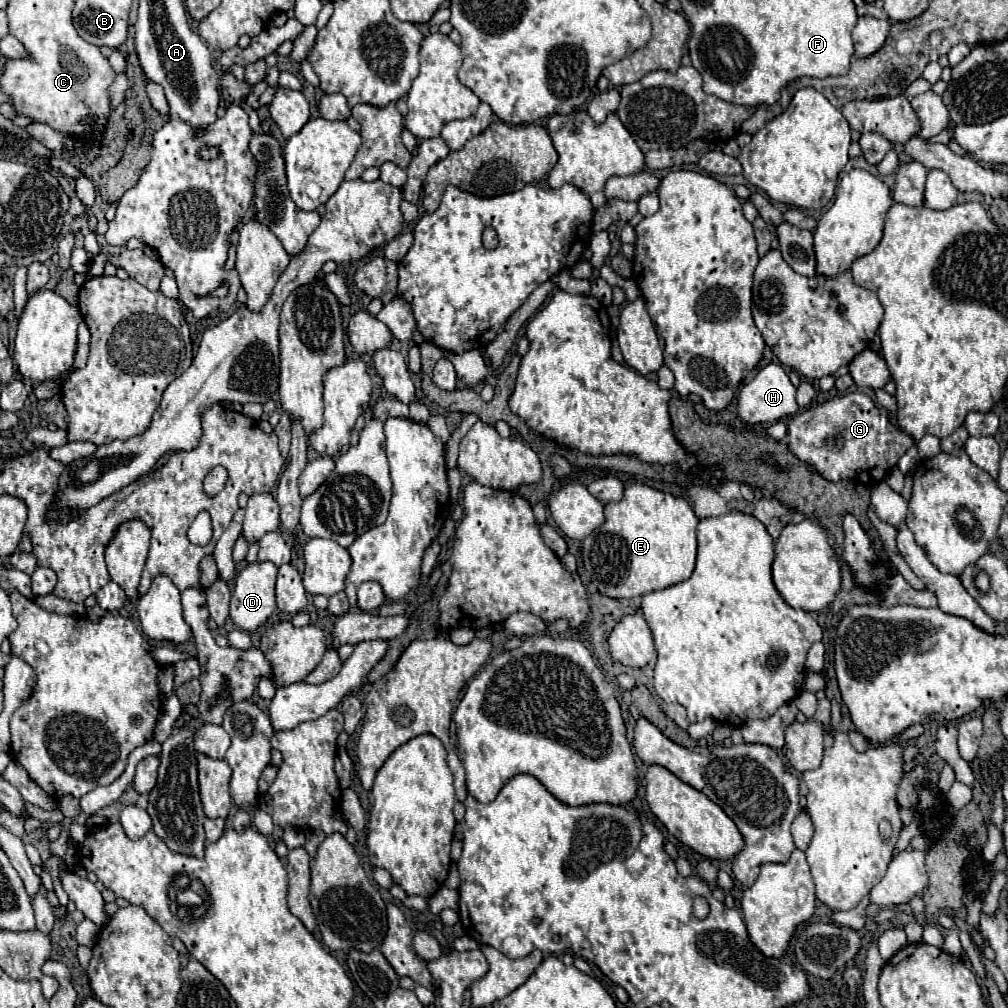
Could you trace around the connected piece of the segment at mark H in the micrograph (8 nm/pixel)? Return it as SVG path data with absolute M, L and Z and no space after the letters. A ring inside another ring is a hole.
M780 363L766 365L750 383L746 383L738 393L738 415L746 423L772 423L790 417L798 411L796 387L790 383L786 371Z

